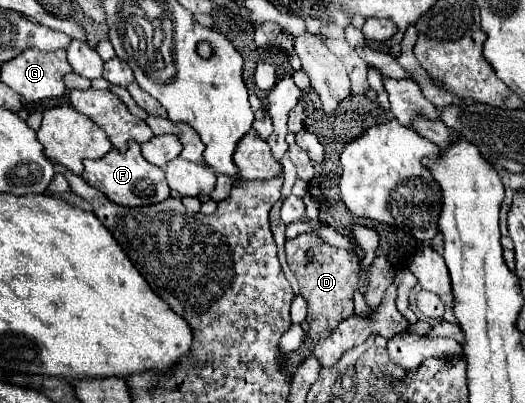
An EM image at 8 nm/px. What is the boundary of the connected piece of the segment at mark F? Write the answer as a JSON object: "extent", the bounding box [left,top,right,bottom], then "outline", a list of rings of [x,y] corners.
{"extent":[82,140,170,208],"outline":[[[134,140],[128,142],[126,152],[118,152],[112,148],[106,156],[102,156],[98,160],[84,160],[82,178],[90,186],[100,190],[110,202],[120,204],[120,206],[128,206],[128,208],[156,204],[156,202],[162,202],[170,196],[170,188],[166,184],[164,170],[150,164],[148,160],[144,160],[144,156],[140,154],[140,144]]]}

